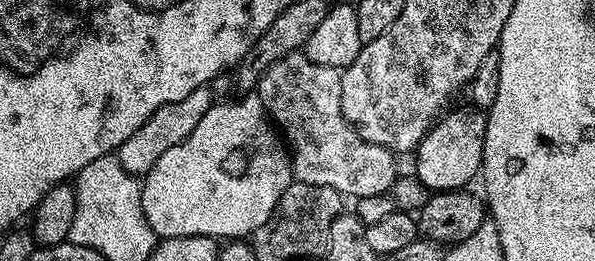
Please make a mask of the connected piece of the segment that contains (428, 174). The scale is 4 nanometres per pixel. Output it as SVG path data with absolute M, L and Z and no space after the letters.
M466 104L463 110L452 110L443 113L430 127L430 131L424 136L424 140L413 155L413 158L415 157L413 173L430 192L469 187L471 185L469 182L479 177L482 168L487 111L470 104Z

